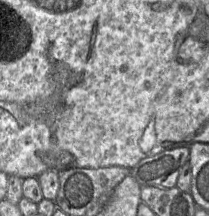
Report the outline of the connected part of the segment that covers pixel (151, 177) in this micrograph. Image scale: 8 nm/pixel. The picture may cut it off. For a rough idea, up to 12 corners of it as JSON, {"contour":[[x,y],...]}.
{"contour":[[188,147],[142,159],[130,170],[140,186],[173,188]]}

